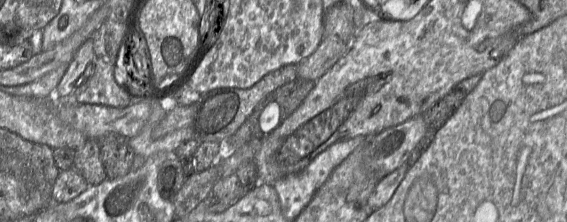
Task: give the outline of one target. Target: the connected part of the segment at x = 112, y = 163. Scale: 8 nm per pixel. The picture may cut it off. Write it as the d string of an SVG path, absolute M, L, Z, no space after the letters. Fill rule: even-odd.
M109 133L94 139L98 141L107 178L122 177L131 171L134 152L129 145L129 139L118 133Z

